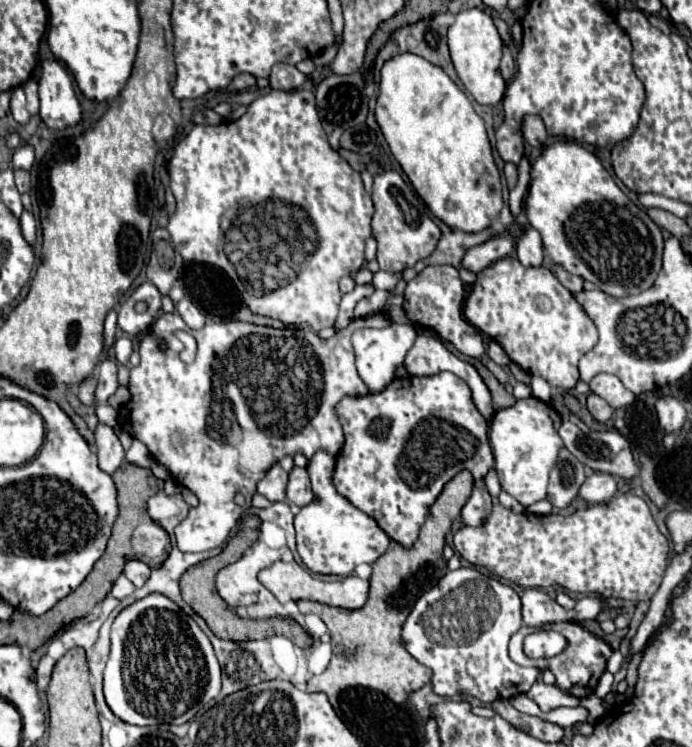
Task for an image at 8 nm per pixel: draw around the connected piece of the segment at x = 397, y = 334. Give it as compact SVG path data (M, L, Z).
M394 322L380 330L362 328L352 334L352 344L354 344L354 352L356 352L356 368L370 392L380 392L394 380L394 372L400 366L400 362L404 360L406 352L412 348L416 336L418 336L418 332L414 330L414 326L394 324Z

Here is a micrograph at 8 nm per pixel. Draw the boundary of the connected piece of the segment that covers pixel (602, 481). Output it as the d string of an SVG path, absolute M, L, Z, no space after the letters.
M604 472L590 474L578 492L578 496L590 504L604 502L614 494L616 494L616 482L610 474L604 474Z

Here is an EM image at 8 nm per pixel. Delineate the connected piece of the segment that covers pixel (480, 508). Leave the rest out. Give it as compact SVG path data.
M476 482L472 496L468 498L468 502L464 504L464 508L460 512L460 522L462 522L462 526L482 526L486 522L486 518L490 516L490 510L492 510L490 494L488 494L484 482Z

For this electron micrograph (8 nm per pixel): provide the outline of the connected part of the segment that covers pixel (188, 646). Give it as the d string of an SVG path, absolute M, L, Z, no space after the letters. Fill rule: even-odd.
M150 594L124 608L112 624L112 650L104 670L104 696L110 710L136 726L184 724L220 692L220 664L208 636L170 598Z

